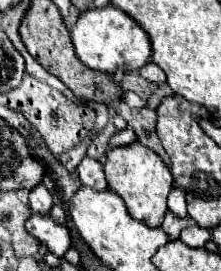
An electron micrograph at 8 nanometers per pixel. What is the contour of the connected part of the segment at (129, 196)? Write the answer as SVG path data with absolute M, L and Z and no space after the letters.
M132 143L126 147L114 147L106 151L106 163L104 163L104 173L108 181L108 189L118 193L124 203L128 213L142 221L148 227L160 227L162 217L166 213L166 197L172 191L172 173L164 165L164 161L148 147L142 143Z

